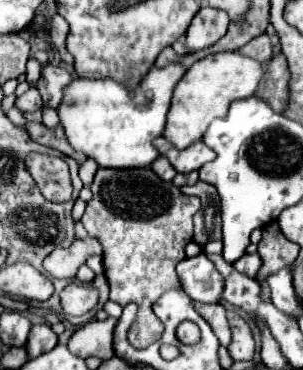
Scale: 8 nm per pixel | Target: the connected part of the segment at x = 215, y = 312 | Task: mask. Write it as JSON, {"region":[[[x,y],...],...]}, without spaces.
{"region":[[[193,301],[193,305],[195,305],[195,311],[211,325],[219,343],[227,347],[231,343],[231,331],[229,331],[229,323],[225,317],[225,307],[221,303],[203,305],[203,303],[195,303],[195,301]]]}

